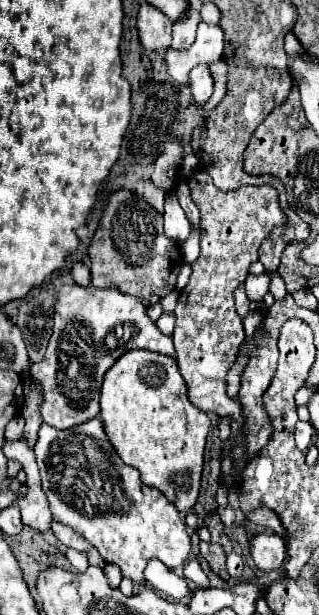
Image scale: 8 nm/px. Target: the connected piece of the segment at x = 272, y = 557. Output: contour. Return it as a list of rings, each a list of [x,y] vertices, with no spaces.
[[[268,532],[254,536],[250,542],[250,550],[252,550],[252,558],[256,566],[264,572],[280,570],[288,556],[284,538],[280,538],[278,534],[268,534]]]

